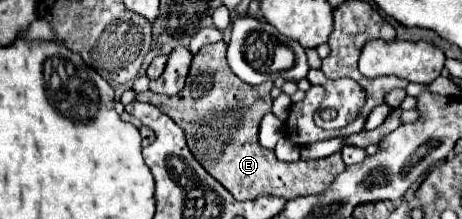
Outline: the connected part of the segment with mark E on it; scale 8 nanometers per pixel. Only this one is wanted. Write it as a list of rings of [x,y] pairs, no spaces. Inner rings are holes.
[[[217,42],[203,46],[191,62],[191,70],[185,88],[175,96],[161,96],[151,90],[137,94],[137,100],[151,102],[159,106],[171,120],[175,120],[185,136],[187,144],[197,158],[197,162],[221,182],[237,200],[255,200],[261,196],[277,196],[283,200],[293,200],[297,196],[321,194],[333,180],[345,170],[341,152],[335,152],[321,160],[297,160],[281,162],[259,144],[259,122],[271,112],[271,82],[251,86],[239,80],[227,64],[225,58],[227,44]]]

